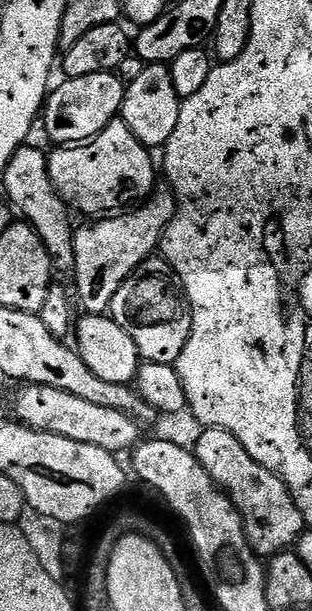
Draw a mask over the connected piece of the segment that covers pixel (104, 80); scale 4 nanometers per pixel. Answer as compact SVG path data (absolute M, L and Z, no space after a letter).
M100 72L98 75L67 78L62 81L62 85L55 86L49 92L42 110L42 125L44 121L44 129L51 144L58 147L83 144L100 134L119 116L126 85L116 76L115 72Z

